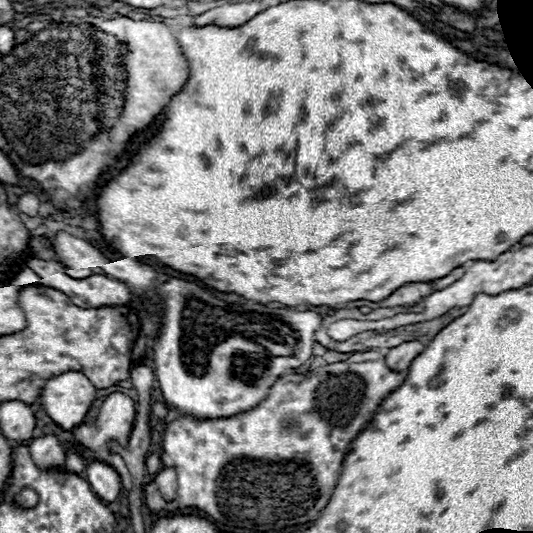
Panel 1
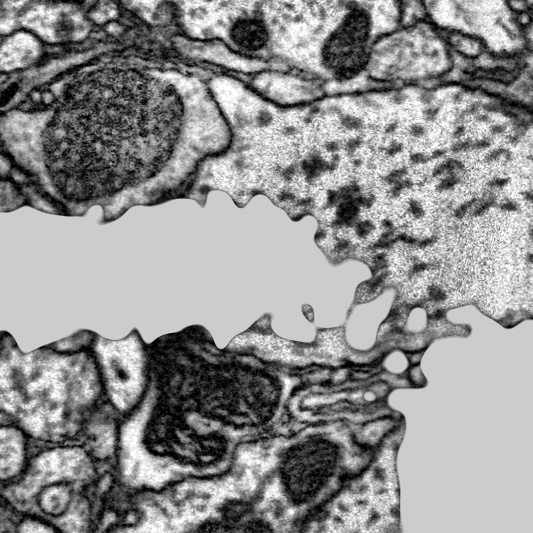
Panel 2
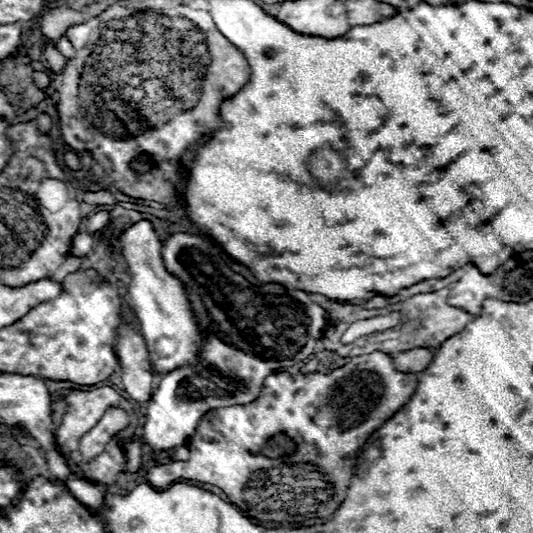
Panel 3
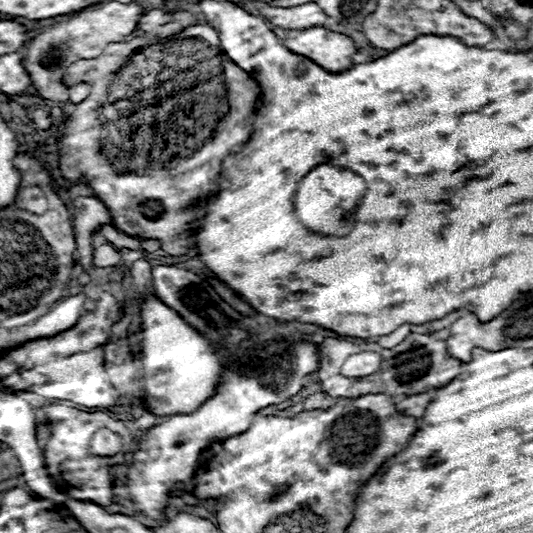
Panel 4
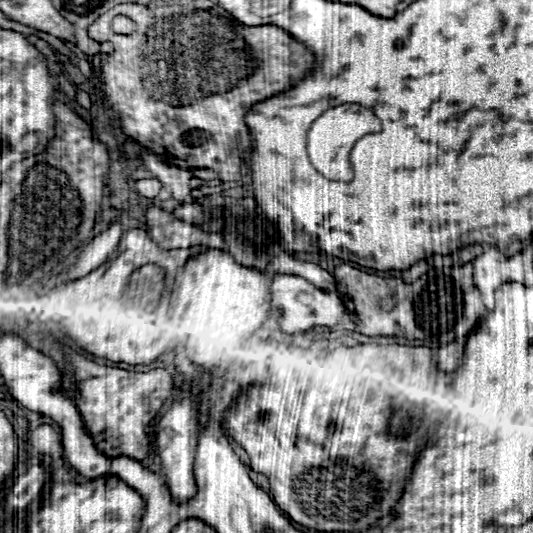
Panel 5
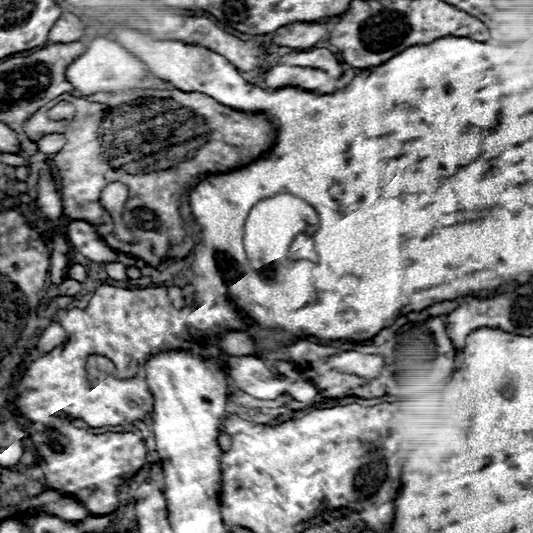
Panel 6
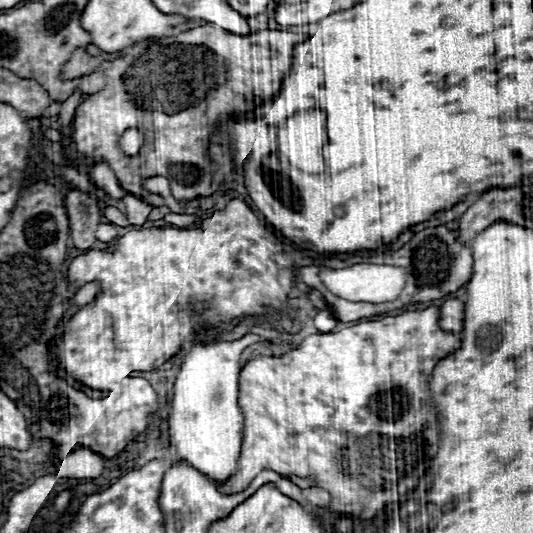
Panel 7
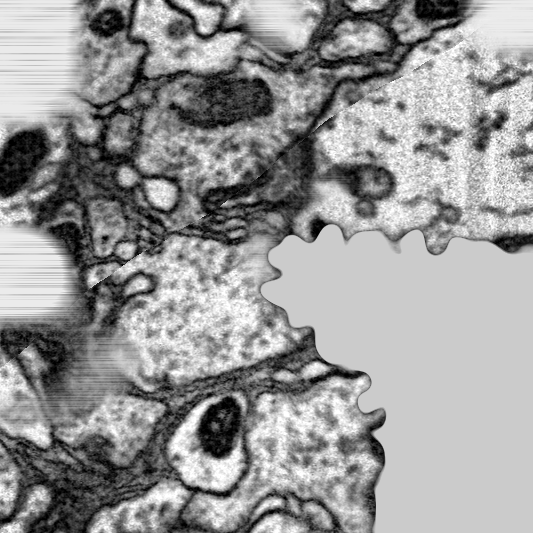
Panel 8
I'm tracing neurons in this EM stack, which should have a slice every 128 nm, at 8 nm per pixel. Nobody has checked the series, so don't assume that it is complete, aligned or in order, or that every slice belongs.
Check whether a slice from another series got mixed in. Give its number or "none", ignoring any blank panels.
none

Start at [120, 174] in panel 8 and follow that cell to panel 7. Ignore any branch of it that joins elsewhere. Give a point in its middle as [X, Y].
[102, 176]

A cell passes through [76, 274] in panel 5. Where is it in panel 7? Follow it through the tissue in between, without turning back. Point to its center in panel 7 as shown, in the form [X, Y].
[86, 294]

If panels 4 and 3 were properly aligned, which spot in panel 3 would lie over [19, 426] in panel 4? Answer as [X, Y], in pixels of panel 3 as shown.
[29, 408]

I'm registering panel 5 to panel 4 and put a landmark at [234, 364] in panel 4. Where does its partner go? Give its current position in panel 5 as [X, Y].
[260, 301]

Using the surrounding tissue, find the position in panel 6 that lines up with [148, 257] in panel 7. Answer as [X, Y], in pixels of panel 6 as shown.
[119, 315]

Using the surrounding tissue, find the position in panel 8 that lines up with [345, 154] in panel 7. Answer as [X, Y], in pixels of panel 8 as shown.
[378, 197]

